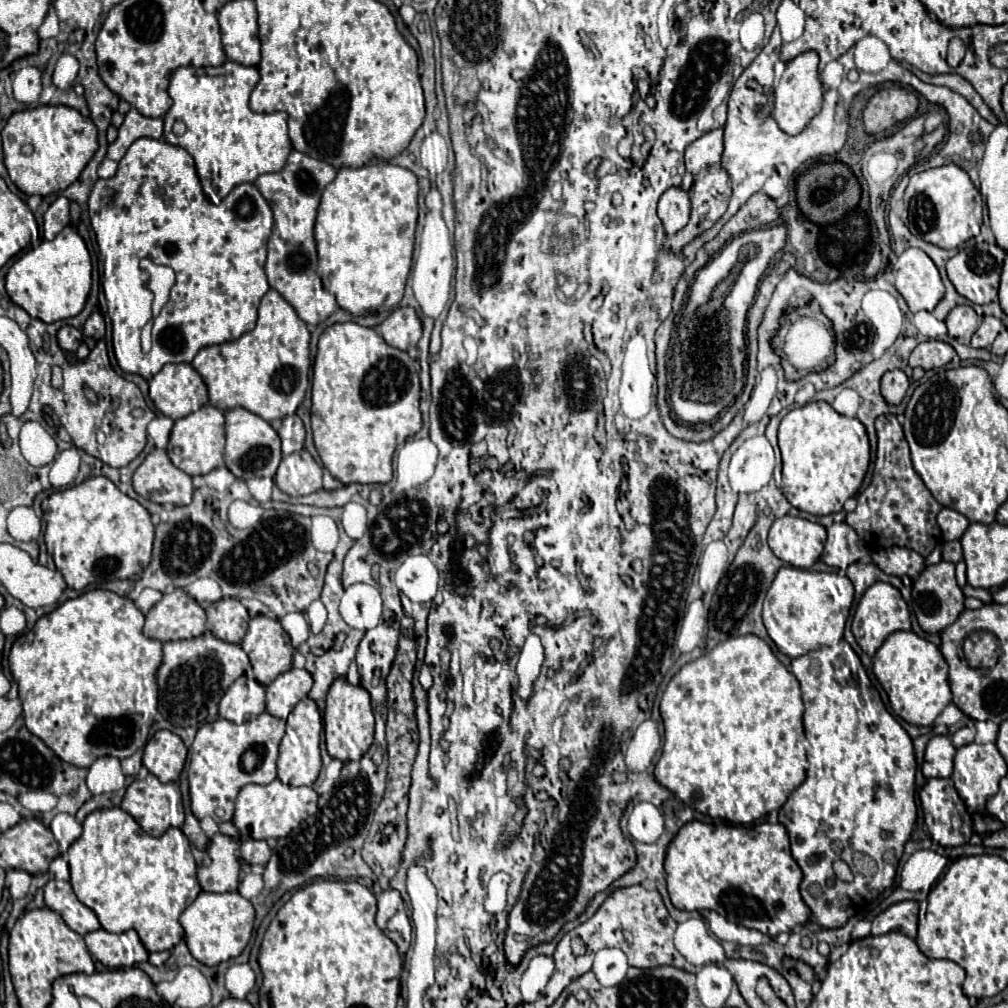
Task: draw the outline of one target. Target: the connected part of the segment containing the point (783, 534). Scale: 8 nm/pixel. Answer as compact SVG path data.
M782 516L774 520L768 544L772 552L790 566L810 568L822 554L826 530L822 524L798 516Z

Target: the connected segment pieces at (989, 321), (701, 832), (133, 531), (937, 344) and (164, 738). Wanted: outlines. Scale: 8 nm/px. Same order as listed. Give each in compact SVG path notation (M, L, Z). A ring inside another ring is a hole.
M986 316L980 324L980 328L974 332L972 336L972 348L990 348L992 342L996 340L996 336L1000 334L1002 322L994 316Z
M688 822L674 836L666 854L666 882L672 904L678 910L714 910L720 916L746 928L758 930L770 938L782 932L790 932L794 926L804 926L812 910L800 896L802 872L790 854L788 832L782 824L752 824L752 826L730 826L730 824L704 824Z
M106 476L86 478L82 484L54 492L42 502L46 520L46 546L56 562L56 570L64 576L68 588L82 590L88 584L102 584L108 580L136 578L148 566L154 542L154 524L150 522L148 510L136 500L122 494Z
M926 340L920 342L912 354L910 354L910 366L916 368L920 366L922 370L932 370L932 368L940 368L946 366L952 358L956 356L956 350L940 340Z
M168 730L156 732L144 746L142 764L158 780L164 780L164 784L178 780L184 762L186 762L186 746L180 736Z

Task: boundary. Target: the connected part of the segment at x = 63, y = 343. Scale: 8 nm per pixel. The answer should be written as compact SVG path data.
M62 326L58 330L58 344L62 350L76 352L78 346L82 344L82 330L78 330L74 326Z

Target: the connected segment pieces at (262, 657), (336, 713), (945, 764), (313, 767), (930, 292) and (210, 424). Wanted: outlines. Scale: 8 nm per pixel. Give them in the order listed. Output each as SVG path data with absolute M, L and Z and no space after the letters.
M264 614L256 616L248 624L248 632L240 644L260 684L270 684L278 674L292 668L294 646L278 620Z
M344 678L334 680L326 698L324 732L328 754L340 762L360 760L360 756L368 752L374 742L374 714L370 706L370 696L362 686L350 686Z
M948 736L930 738L922 764L924 778L950 778L954 752L956 748Z
M310 698L300 700L286 720L286 731L279 746L277 777L288 786L312 786L322 768L320 760L320 734L322 718L316 708L316 702Z
M906 248L892 266L894 288L906 300L910 312L932 312L944 296L938 268L920 248Z
M202 406L198 412L192 412L174 422L172 436L166 448L172 464L190 476L208 474L214 468L222 466L224 454L224 414L214 406Z

